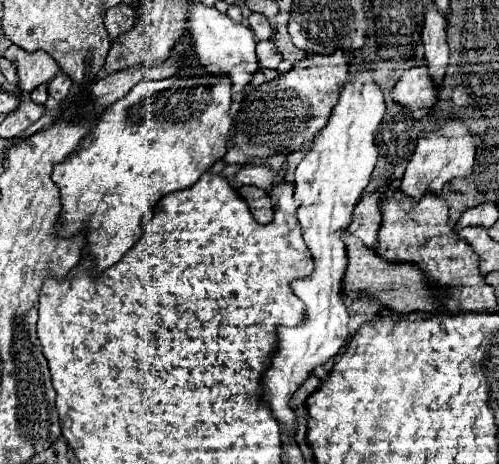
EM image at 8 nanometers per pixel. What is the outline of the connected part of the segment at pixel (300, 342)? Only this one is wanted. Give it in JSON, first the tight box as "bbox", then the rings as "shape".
{"bbox":[260,62,386,434],"shape":[[[360,62],[356,66],[356,72],[350,74],[350,82],[340,92],[338,104],[332,108],[326,128],[314,138],[312,148],[294,172],[294,198],[300,202],[296,216],[302,238],[312,254],[314,270],[310,276],[290,282],[292,292],[304,302],[304,320],[300,326],[276,328],[278,344],[260,378],[262,402],[268,404],[278,424],[292,434],[296,432],[296,414],[288,404],[292,394],[316,368],[336,358],[350,336],[348,308],[342,300],[342,282],[348,266],[344,232],[376,166],[378,152],[374,146],[374,132],[386,114],[382,88],[374,80],[374,66],[376,62]]]}

